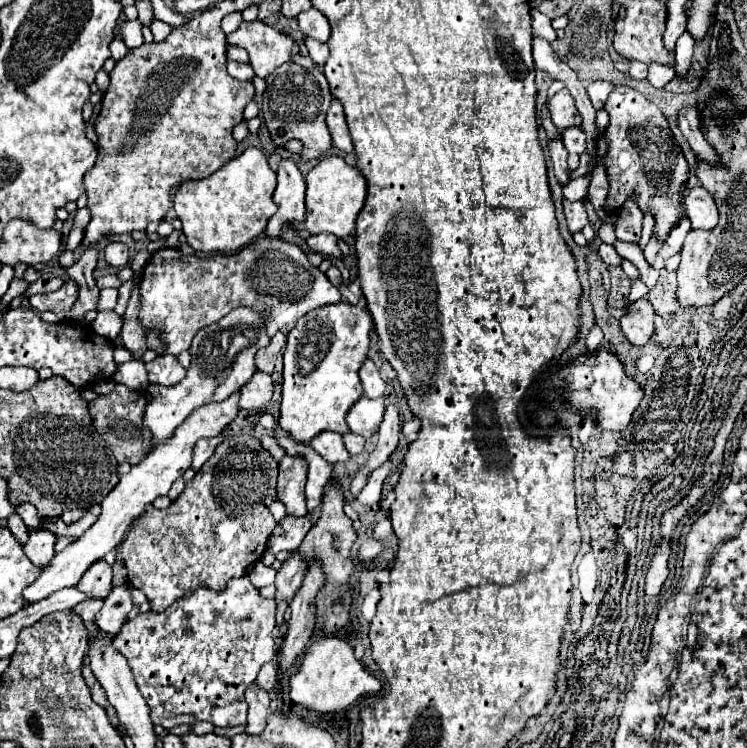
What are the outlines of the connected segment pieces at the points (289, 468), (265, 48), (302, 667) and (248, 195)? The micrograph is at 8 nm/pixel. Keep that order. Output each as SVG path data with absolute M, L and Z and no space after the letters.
M285 456L279 462L277 500L285 504L287 516L307 514L305 482L307 482L307 462L297 456Z
M259 20L243 22L233 34L227 36L227 42L249 52L251 66L261 78L271 74L277 66L289 62L291 56L299 54L299 46L293 38Z
M323 636L317 638L309 648L307 654L303 654L297 672L289 680L291 690L291 702L317 712L317 714L327 714L327 712L341 712L349 704L353 704L357 698L365 694L377 694L381 690L381 684L375 676L371 676L361 662L357 662L353 648L339 636Z
M247 148L241 156L223 164L203 180L183 182L173 198L173 208L183 224L187 244L203 254L235 254L263 234L267 218L275 212L273 190L277 174L269 168L259 148Z

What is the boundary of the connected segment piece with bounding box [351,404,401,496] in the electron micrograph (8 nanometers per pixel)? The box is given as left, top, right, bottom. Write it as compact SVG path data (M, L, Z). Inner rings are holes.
M389 404L389 406L385 408L385 416L383 416L383 422L381 422L381 428L379 428L379 442L377 442L377 448L371 452L367 466L365 466L365 468L355 476L355 480L351 482L351 492L353 492L355 496L357 496L357 494L361 492L361 488L365 486L367 476L369 476L377 466L381 466L381 464L393 454L393 450L397 448L399 432L401 432L399 412L397 412L395 404Z

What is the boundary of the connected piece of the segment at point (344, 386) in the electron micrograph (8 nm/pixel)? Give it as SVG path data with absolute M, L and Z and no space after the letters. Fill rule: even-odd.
M339 302L313 310L307 318L297 322L291 334L287 334L279 426L293 440L309 444L325 430L337 434L349 432L345 416L363 396L357 372L367 358L371 328L373 322L367 310Z

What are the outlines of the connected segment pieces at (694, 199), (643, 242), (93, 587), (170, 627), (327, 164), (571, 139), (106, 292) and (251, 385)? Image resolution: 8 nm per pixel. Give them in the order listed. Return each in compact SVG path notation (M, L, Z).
M693 188L685 198L683 198L687 216L691 220L691 228L699 230L713 230L719 222L719 210L713 200L713 196L703 188Z
M645 214L645 220L643 220L643 236L639 240L639 248L645 250L649 238L651 238L651 230L653 230L653 216L651 214Z
M105 560L95 562L83 574L83 578L79 580L77 590L81 590L83 594L87 594L89 598L105 600L111 594L111 590L113 590L113 584L111 584L111 566Z
M247 576L233 578L219 594L213 590L197 590L169 606L163 614L137 614L125 622L113 638L113 646L127 658L135 682L151 708L151 716L169 718L191 714L195 720L211 722L213 726L243 726L247 720L245 688L255 682L259 668L275 658L275 602L261 598L259 590Z
M329 156L319 160L319 164L307 174L307 220L301 228L309 230L309 234L329 232L337 238L347 238L359 216L359 210L365 204L367 196L367 180L355 168L349 166L341 156Z
M565 128L561 132L561 136L563 136L563 144L565 144L567 152L573 152L573 154L583 154L585 152L585 134L583 134L583 130Z
M103 288L103 290L99 290L97 312L101 312L101 310L113 310L115 304L117 304L117 290L115 288Z
M255 372L251 382L247 382L239 392L241 392L241 400L239 400L241 408L263 410L273 394L271 376L263 374L263 372Z

